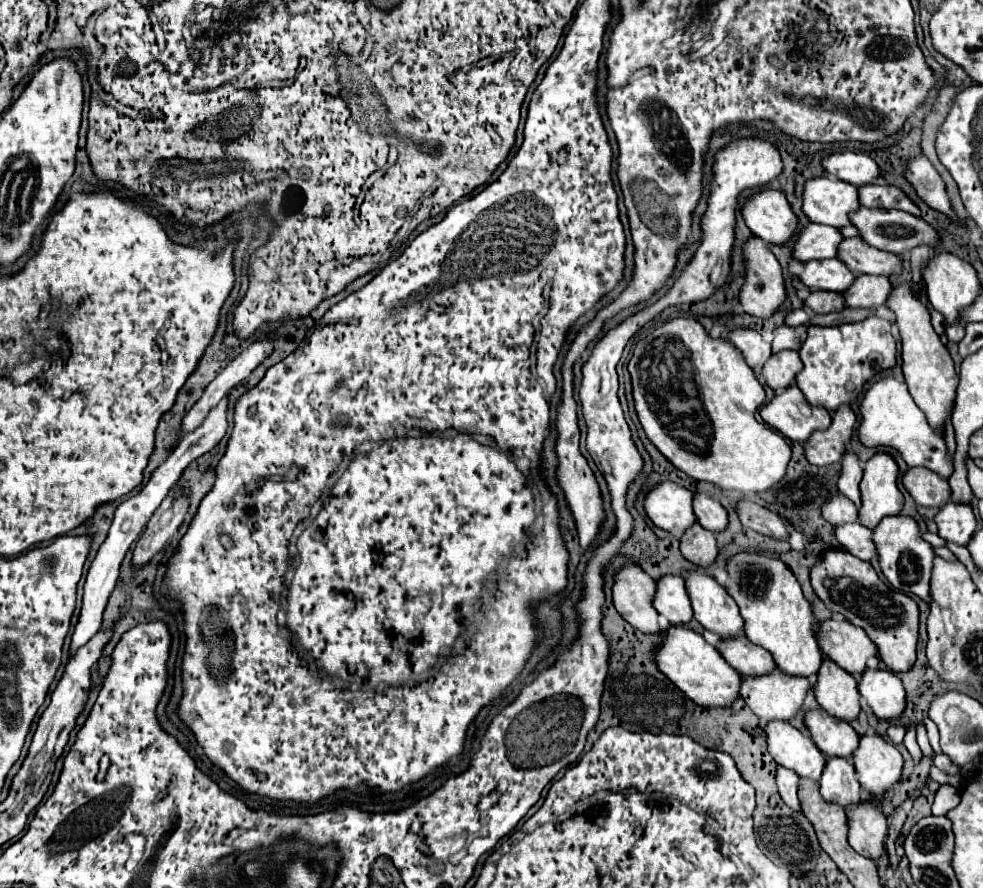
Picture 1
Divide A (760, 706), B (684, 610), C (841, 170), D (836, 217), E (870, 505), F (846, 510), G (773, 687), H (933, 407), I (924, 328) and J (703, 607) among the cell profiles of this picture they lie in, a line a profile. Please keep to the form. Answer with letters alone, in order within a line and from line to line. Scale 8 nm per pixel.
A G
B
C
D
E
F
H I
J

